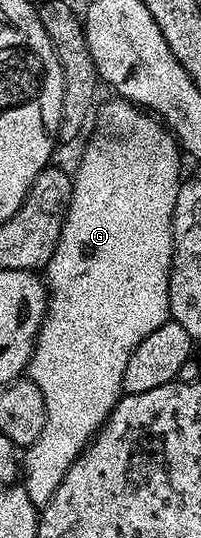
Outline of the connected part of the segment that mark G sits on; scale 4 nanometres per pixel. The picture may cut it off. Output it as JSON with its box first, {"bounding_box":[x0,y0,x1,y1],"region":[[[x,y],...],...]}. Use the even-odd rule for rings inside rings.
{"bounding_box":[21,96,181,508],"region":[[[118,96],[112,99],[98,107],[93,122],[95,135],[88,140],[79,167],[73,170],[71,199],[61,236],[45,267],[47,316],[39,325],[39,335],[35,337],[35,347],[25,371],[26,377],[41,388],[45,400],[45,428],[41,428],[39,439],[21,454],[21,483],[35,508],[42,508],[53,500],[53,492],[57,492],[61,480],[65,480],[65,472],[79,459],[84,446],[98,434],[123,397],[125,364],[129,364],[133,348],[137,348],[149,332],[157,332],[171,317],[171,221],[181,181],[181,147],[175,135],[154,114]]]}

